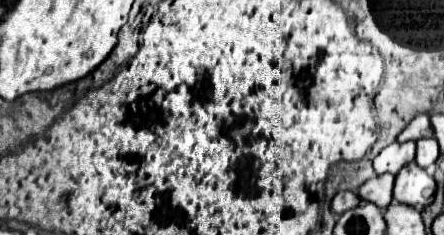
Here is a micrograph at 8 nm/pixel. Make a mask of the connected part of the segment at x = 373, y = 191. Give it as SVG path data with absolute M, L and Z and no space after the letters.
M383 174L383 176L371 178L357 188L357 196L363 202L373 202L379 208L387 208L393 200L393 196L391 196L393 180L395 180L393 174Z

